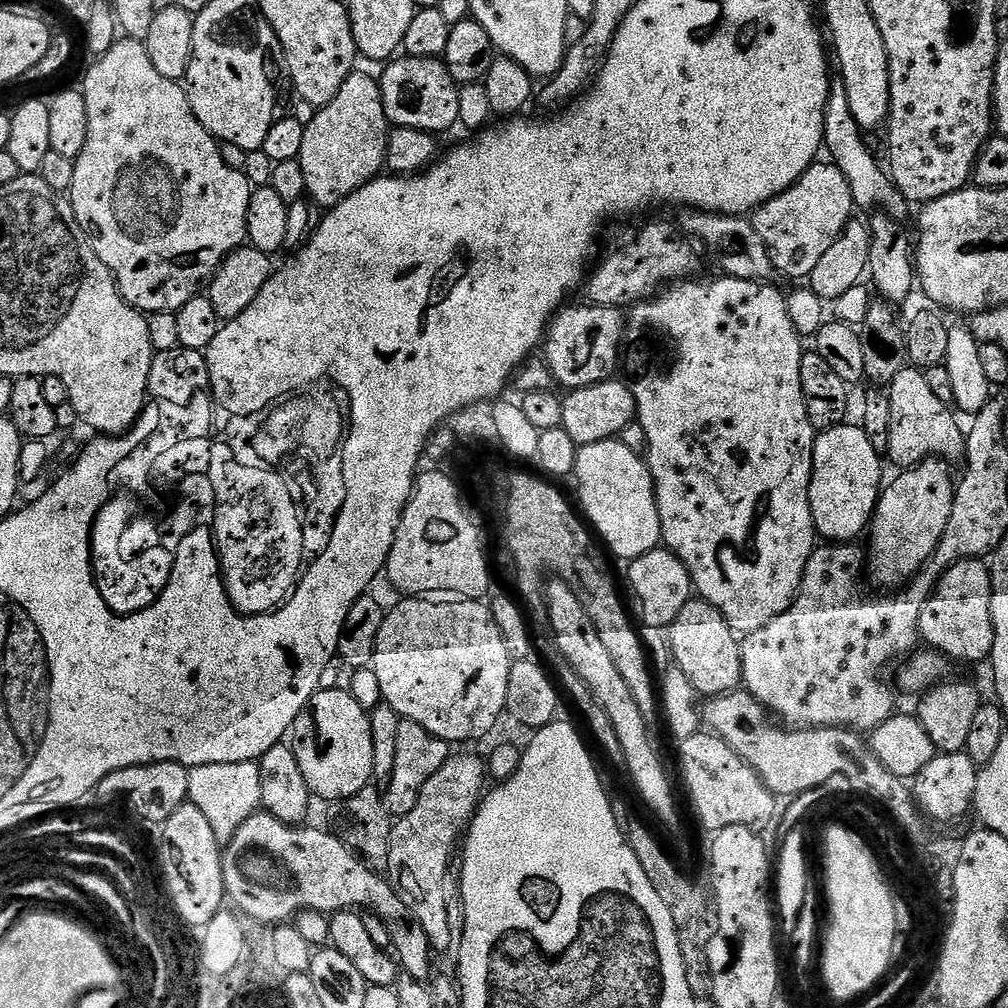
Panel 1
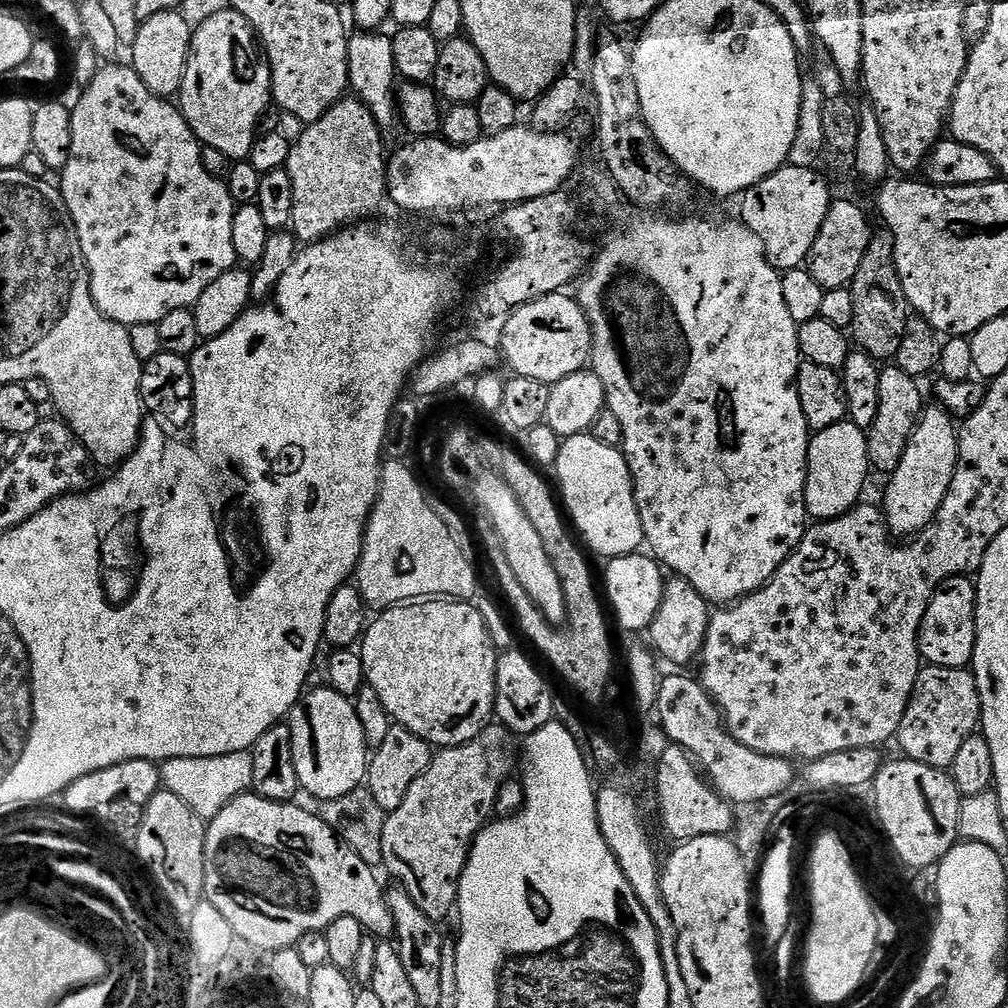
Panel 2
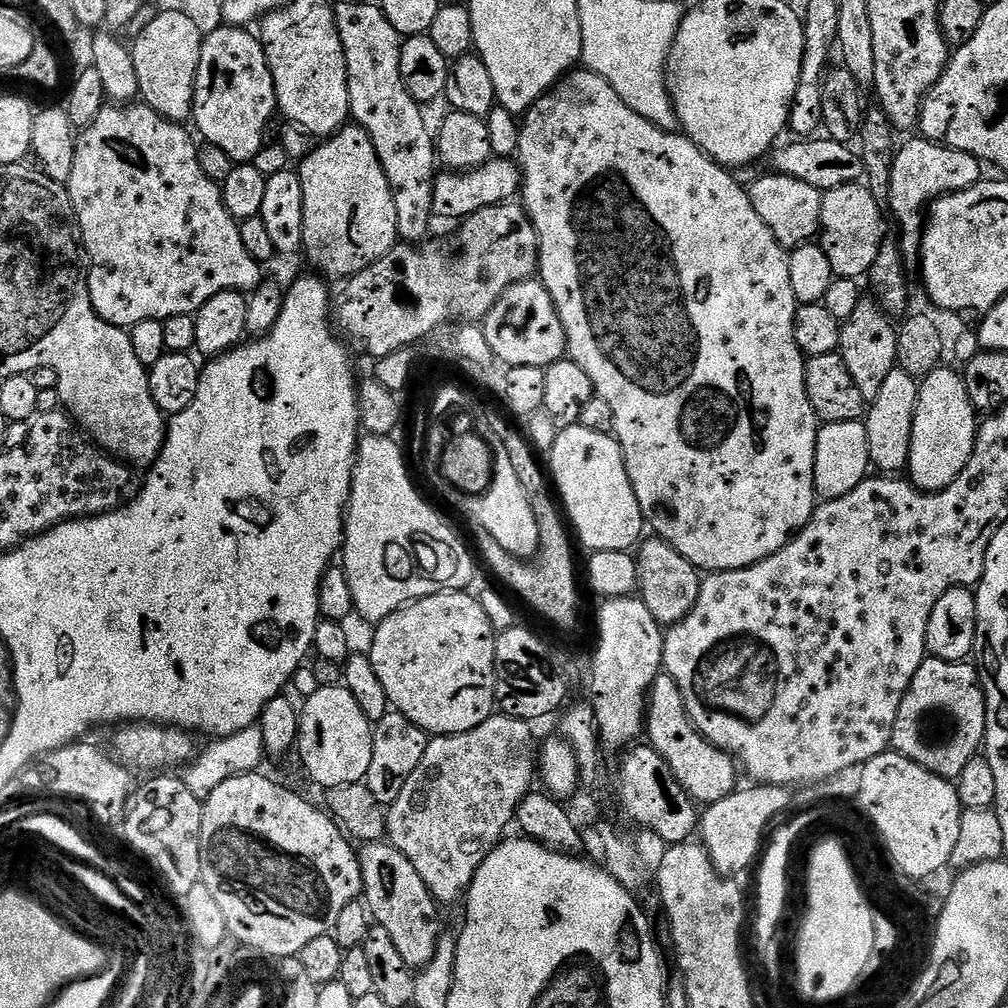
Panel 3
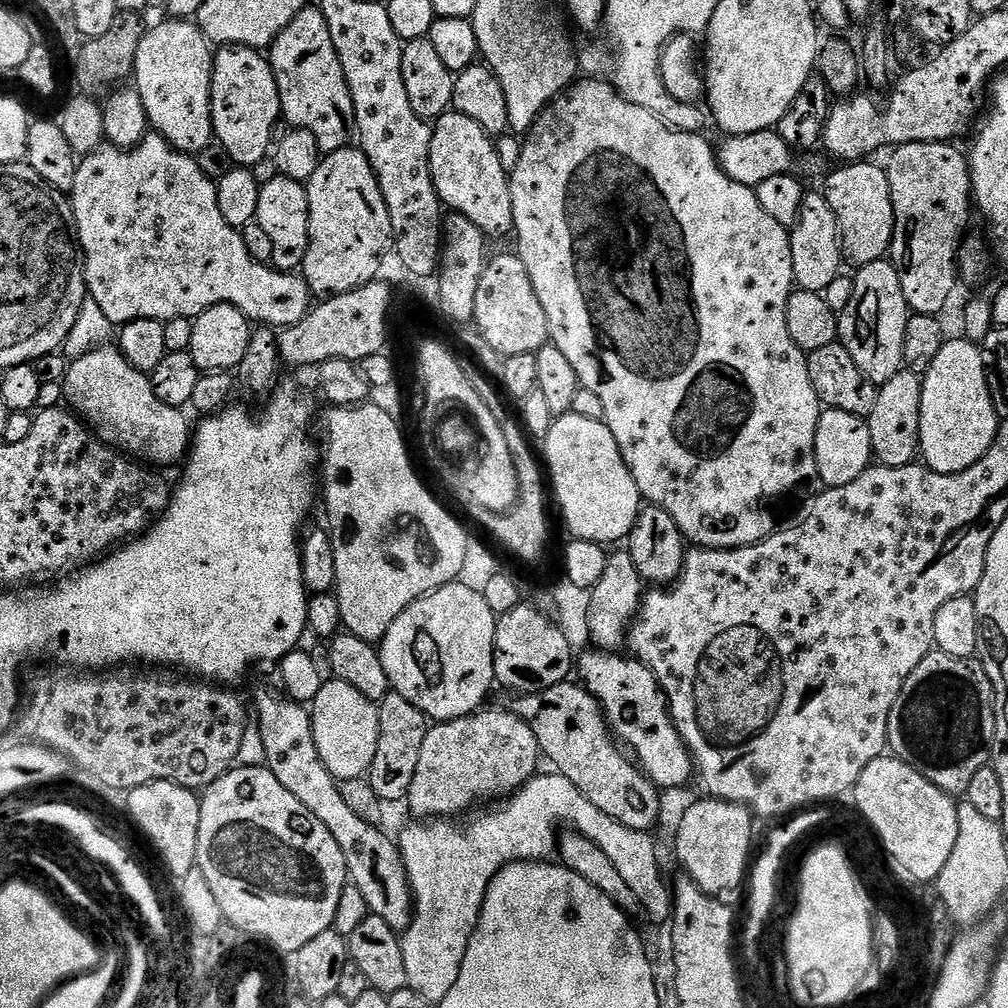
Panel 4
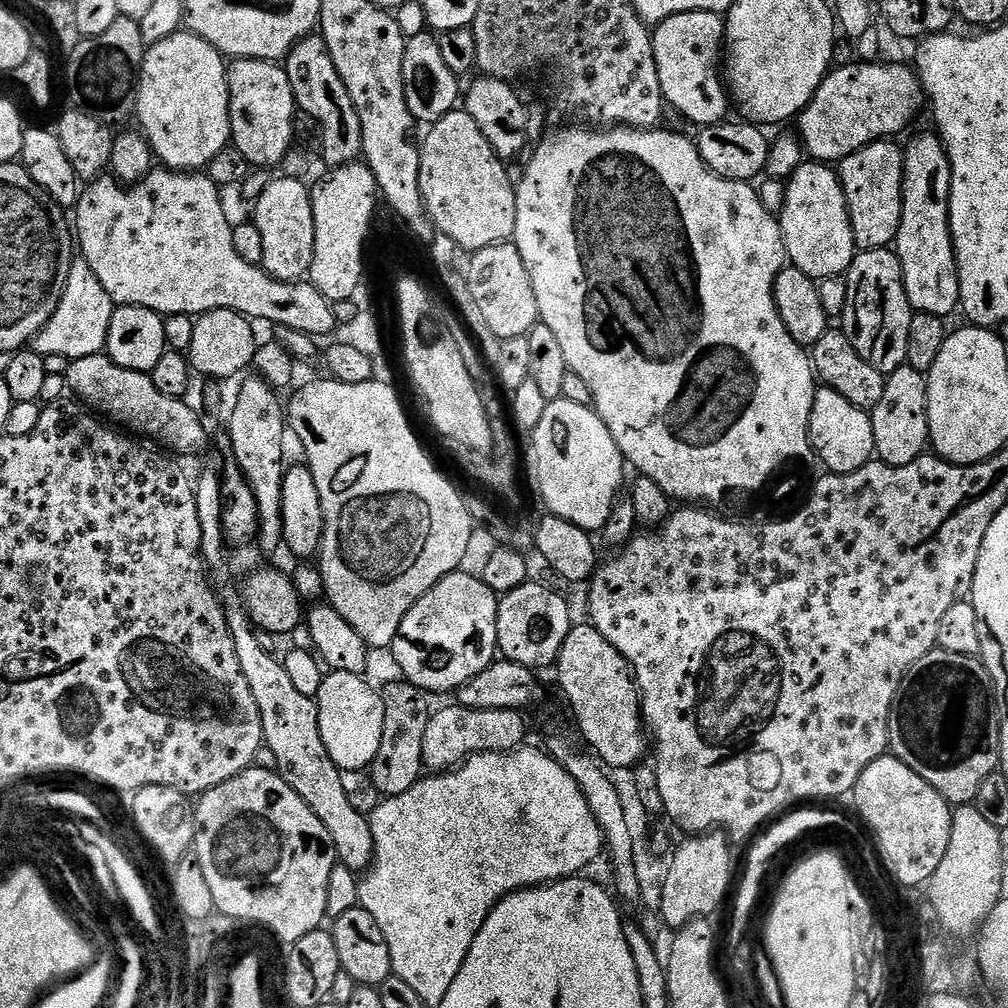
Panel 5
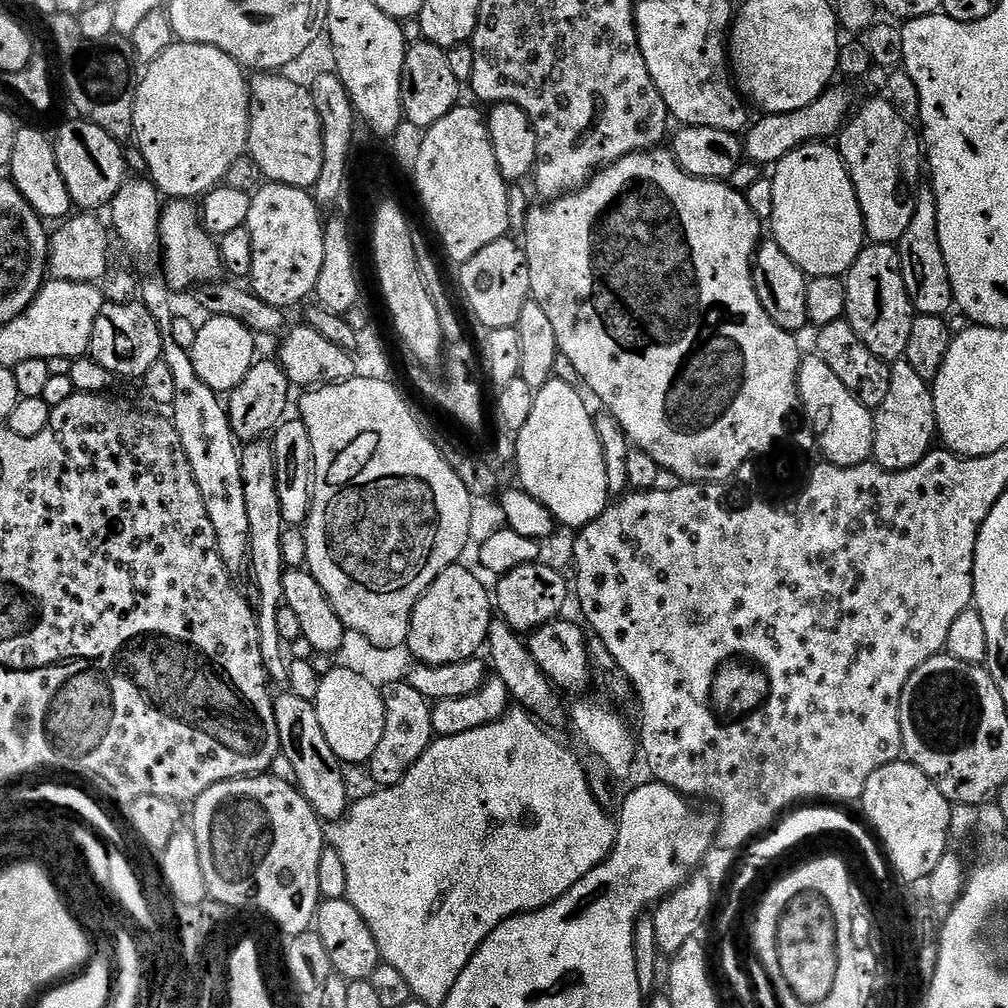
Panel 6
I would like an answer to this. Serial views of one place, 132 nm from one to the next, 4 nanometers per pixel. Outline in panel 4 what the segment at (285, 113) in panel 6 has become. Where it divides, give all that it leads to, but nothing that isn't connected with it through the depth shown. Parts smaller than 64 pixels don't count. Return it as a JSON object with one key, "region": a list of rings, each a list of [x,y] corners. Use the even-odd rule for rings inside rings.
{"region":[[[237,44],[217,47],[212,58],[210,98],[212,99],[212,135],[215,143],[225,148],[233,165],[251,166],[265,160],[274,144],[272,131],[276,128],[276,120],[281,119],[279,88],[269,61],[255,48]]]}

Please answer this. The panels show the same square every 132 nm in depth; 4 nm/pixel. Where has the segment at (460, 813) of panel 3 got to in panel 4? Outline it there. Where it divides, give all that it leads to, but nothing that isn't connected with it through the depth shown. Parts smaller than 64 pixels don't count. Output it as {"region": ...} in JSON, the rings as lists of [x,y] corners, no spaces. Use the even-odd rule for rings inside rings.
{"region":[[[481,710],[457,720],[436,722],[429,727],[426,742],[422,742],[422,755],[418,757],[418,770],[414,770],[414,782],[410,782],[406,805],[416,818],[456,818],[461,815],[459,812],[467,813],[481,802],[511,796],[517,788],[537,775],[536,767],[539,764],[542,764],[542,757],[538,738],[534,738],[534,730],[526,726],[526,722],[511,710]]]}

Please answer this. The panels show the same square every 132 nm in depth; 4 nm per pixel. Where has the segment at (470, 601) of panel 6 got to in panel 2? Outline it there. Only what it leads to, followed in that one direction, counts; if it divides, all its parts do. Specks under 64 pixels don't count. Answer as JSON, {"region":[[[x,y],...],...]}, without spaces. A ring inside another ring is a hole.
{"region":[[[428,598],[423,602],[409,602],[395,608],[385,608],[379,613],[376,621],[367,625],[366,631],[359,641],[358,653],[364,667],[366,684],[378,692],[382,705],[388,715],[399,727],[408,729],[413,736],[422,738],[427,744],[437,749],[453,748],[459,744],[470,742],[483,728],[488,727],[496,711],[496,658],[497,649],[492,646],[486,622],[476,609],[475,603],[457,602],[451,598]]]}

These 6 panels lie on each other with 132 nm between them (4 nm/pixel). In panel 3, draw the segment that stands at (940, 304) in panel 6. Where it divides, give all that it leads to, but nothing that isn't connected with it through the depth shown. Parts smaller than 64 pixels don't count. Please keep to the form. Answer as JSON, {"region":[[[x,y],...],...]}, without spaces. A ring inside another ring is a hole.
{"region":[[[915,138],[909,144],[902,143],[895,153],[890,174],[890,216],[896,219],[900,227],[898,239],[900,252],[905,265],[917,263],[920,254],[920,238],[924,235],[926,209],[932,201],[948,196],[951,192],[961,192],[970,186],[979,184],[982,179],[982,162],[976,156],[966,154],[962,150],[948,148],[944,144],[936,144],[933,140]]]}

